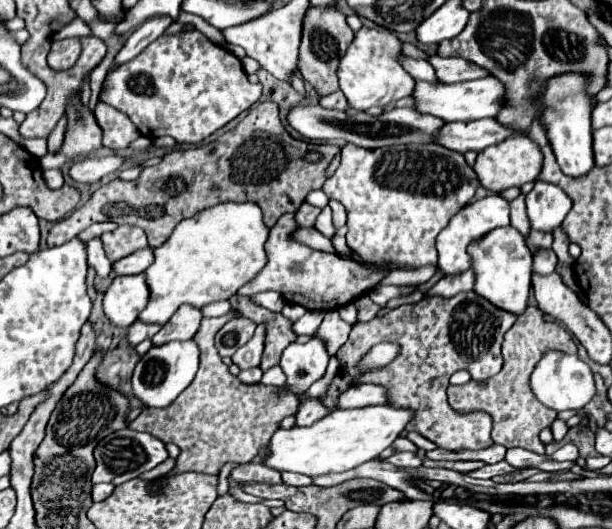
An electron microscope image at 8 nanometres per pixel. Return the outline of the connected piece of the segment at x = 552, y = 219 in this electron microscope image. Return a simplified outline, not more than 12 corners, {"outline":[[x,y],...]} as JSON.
{"outline":[[548,181],[526,195],[532,229],[556,229],[572,207]]}

